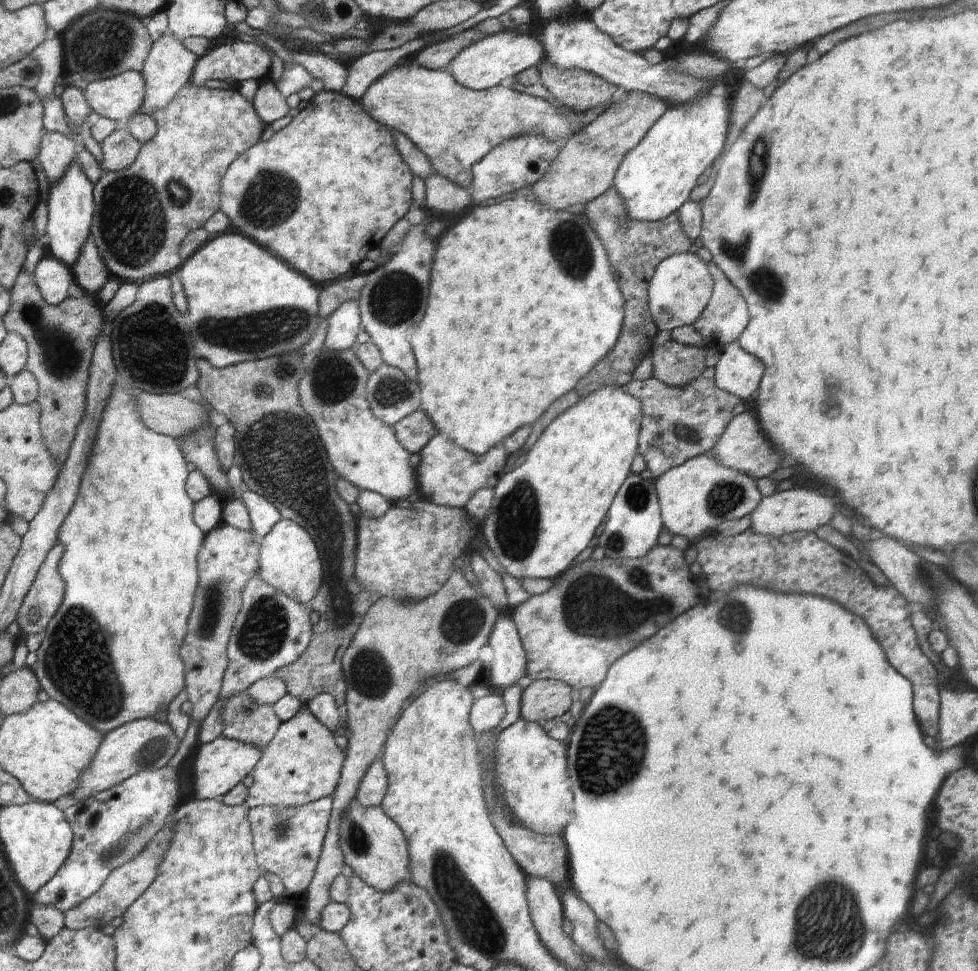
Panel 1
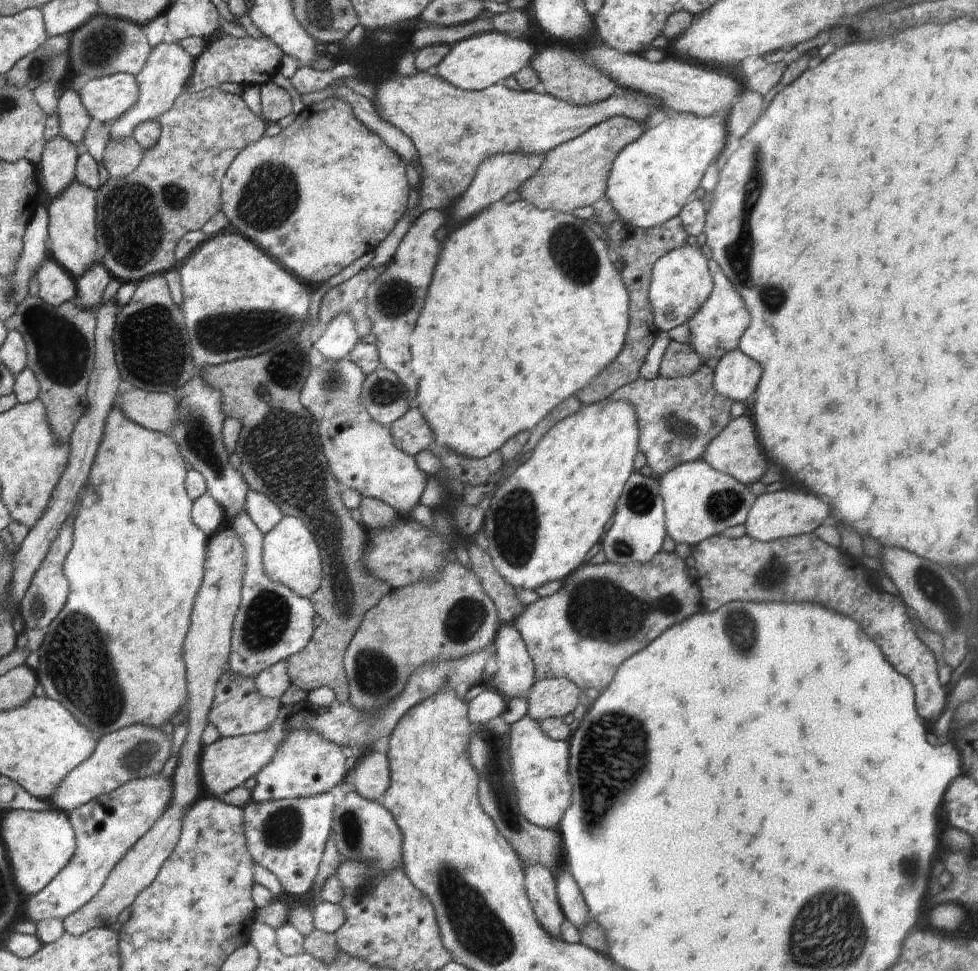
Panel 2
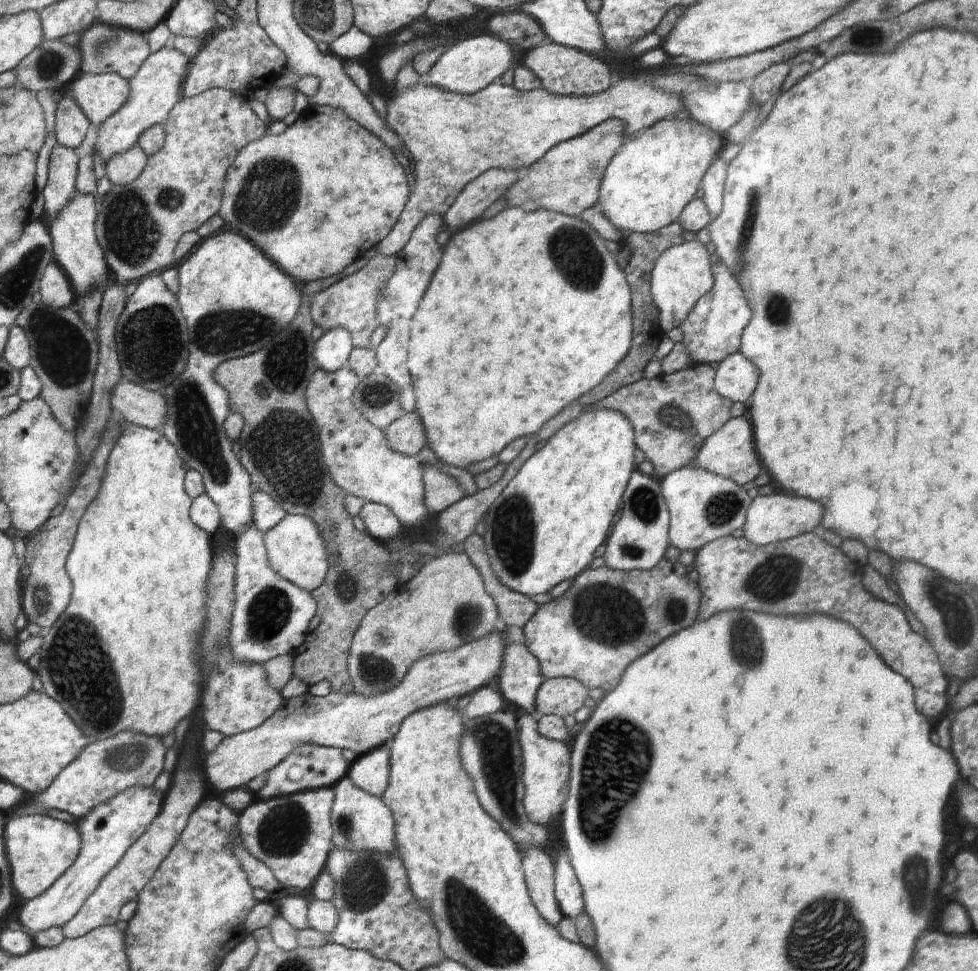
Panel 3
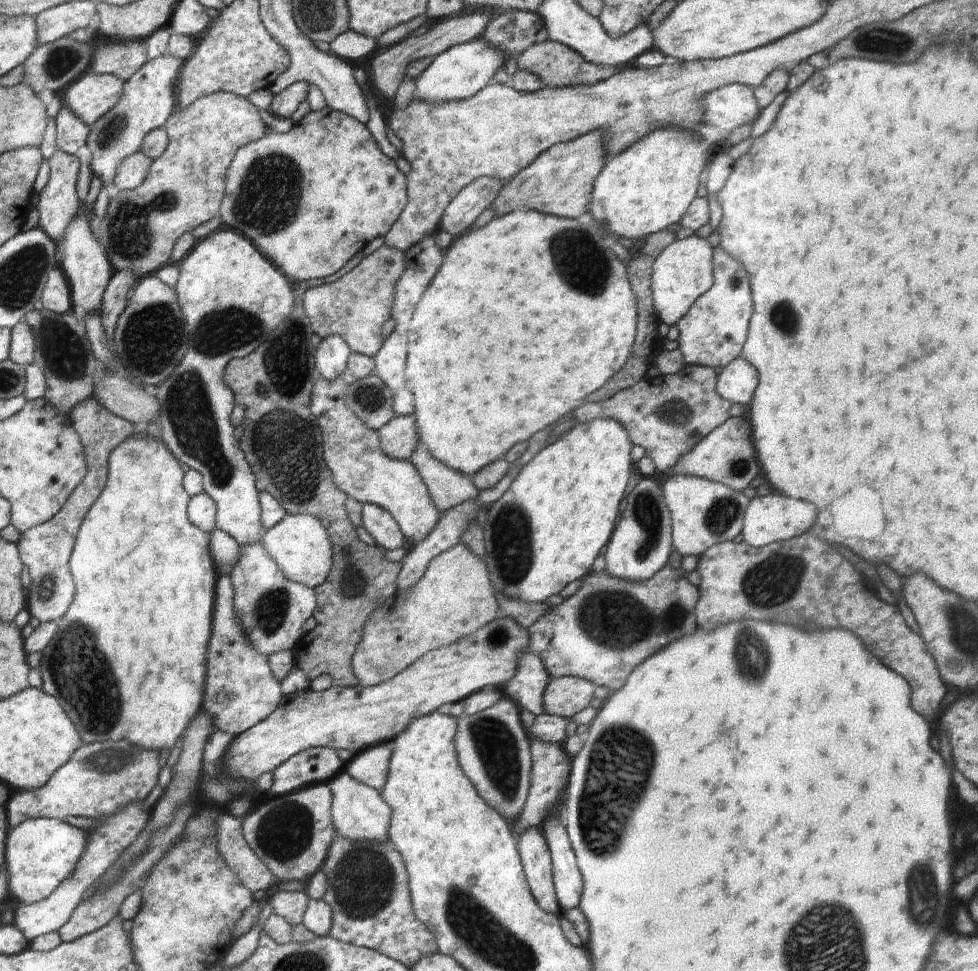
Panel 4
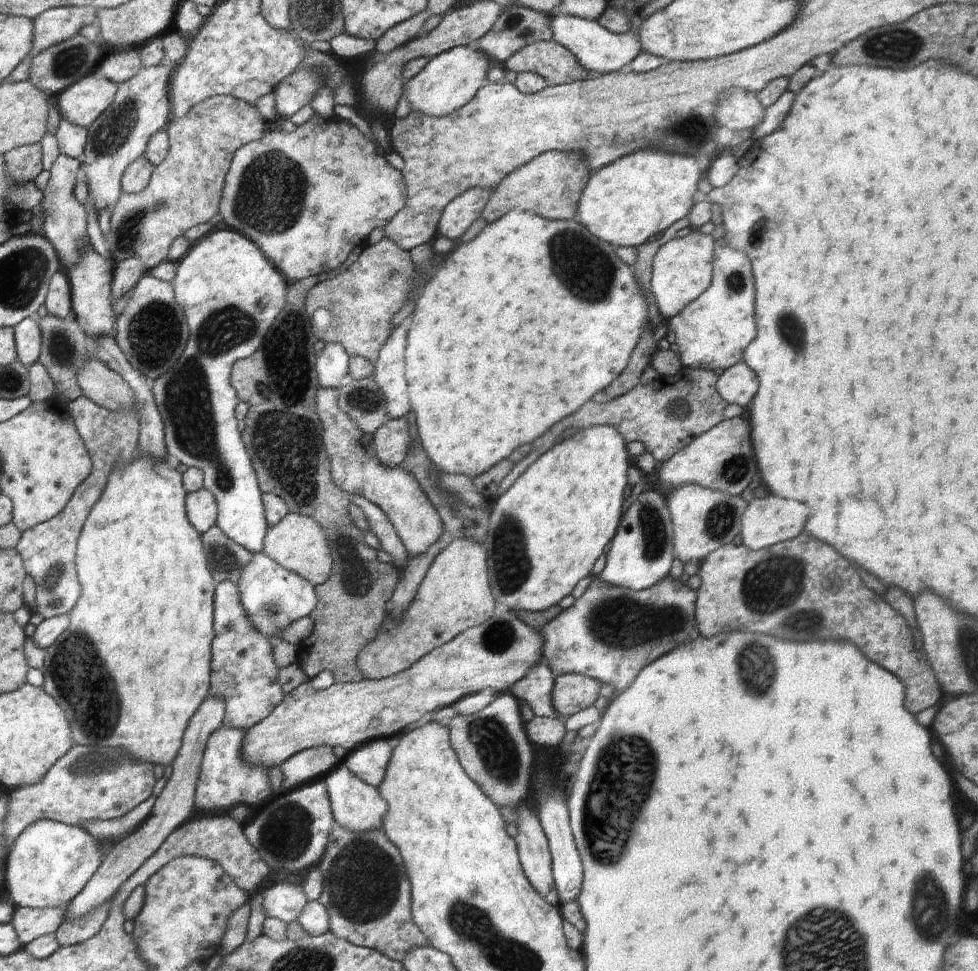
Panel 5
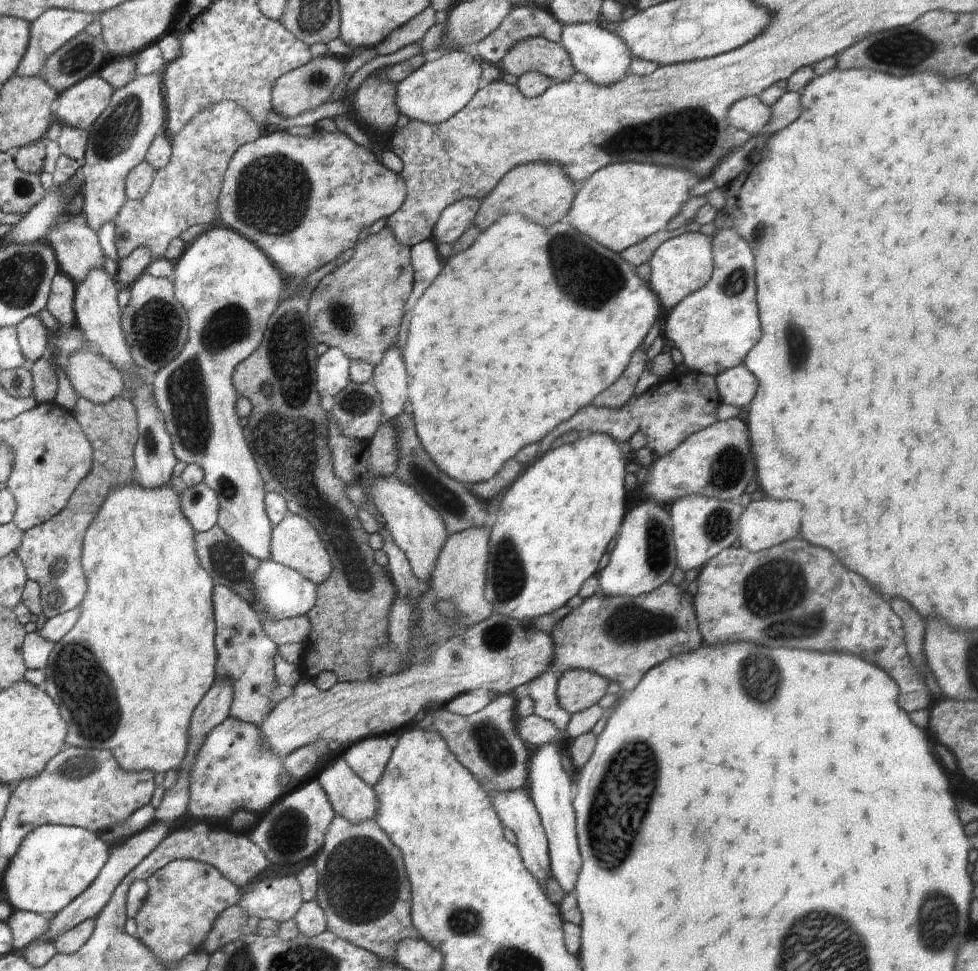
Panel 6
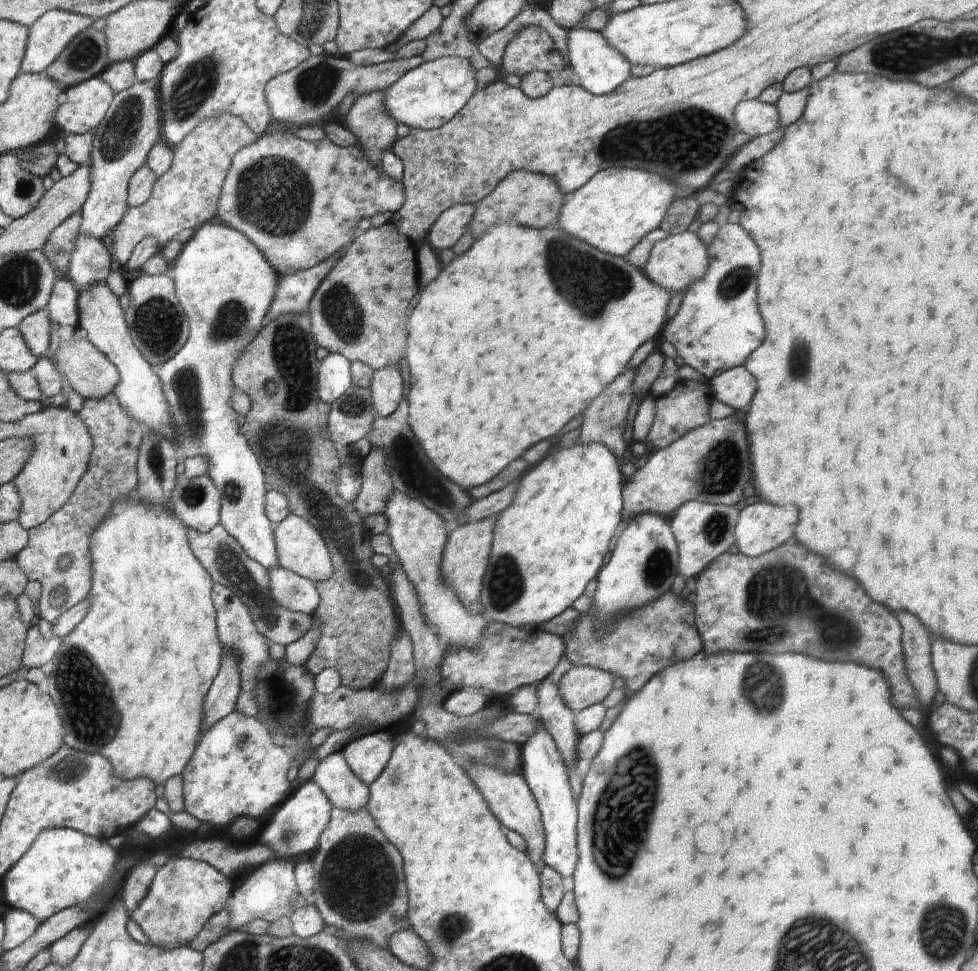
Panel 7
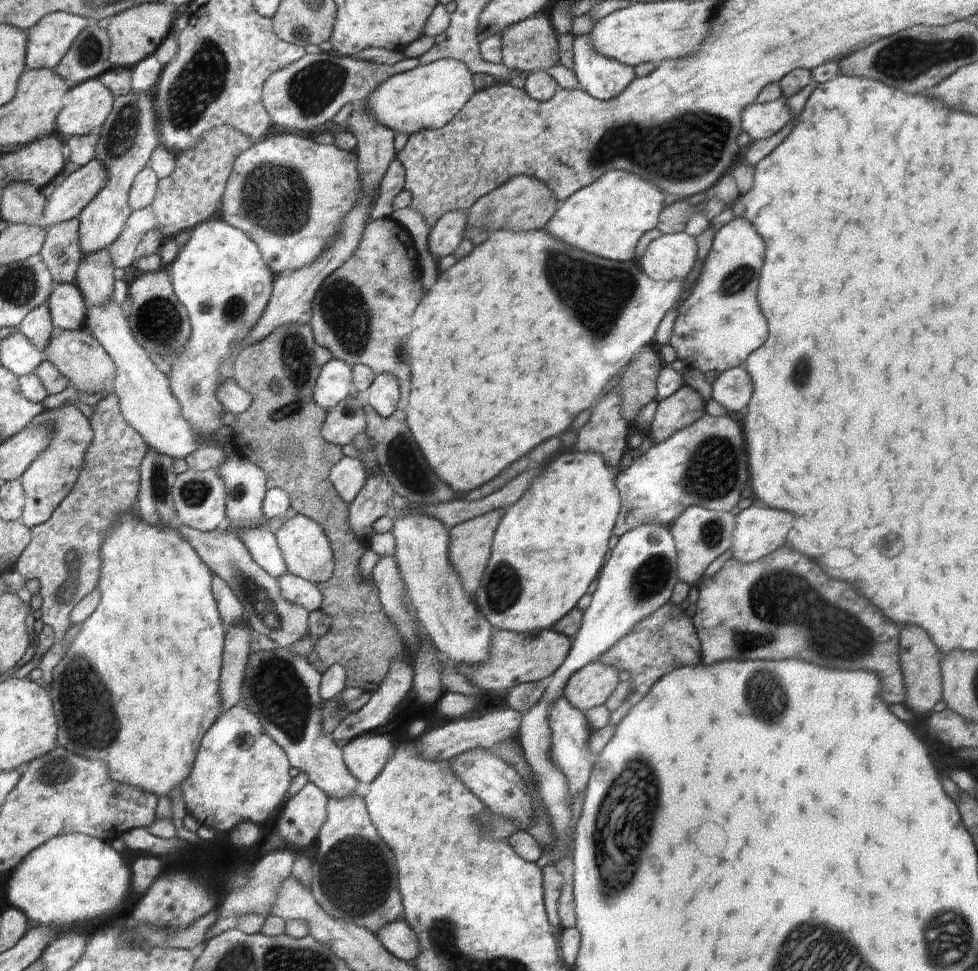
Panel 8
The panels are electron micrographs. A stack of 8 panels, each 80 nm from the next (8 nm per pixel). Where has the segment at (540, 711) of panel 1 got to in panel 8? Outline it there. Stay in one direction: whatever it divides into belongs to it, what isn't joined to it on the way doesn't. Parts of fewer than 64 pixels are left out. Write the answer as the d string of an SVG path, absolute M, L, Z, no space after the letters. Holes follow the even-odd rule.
M601 661L585 664L566 681L562 695L582 712L604 705L618 686L618 673Z

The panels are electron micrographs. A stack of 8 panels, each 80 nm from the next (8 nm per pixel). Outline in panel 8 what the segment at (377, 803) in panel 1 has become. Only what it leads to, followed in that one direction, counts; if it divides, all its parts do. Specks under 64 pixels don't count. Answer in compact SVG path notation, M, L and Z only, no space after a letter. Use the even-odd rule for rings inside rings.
M384 731L367 732L342 748L348 770L361 784L369 785L389 761L392 743Z

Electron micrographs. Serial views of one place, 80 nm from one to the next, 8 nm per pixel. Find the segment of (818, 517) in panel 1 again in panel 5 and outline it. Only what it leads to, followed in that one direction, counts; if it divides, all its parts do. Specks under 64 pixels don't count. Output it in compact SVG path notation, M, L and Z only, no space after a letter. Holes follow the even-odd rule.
M778 496L755 497L742 515L740 536L746 548L757 551L798 536L806 520L808 520L808 508L796 500L784 500Z

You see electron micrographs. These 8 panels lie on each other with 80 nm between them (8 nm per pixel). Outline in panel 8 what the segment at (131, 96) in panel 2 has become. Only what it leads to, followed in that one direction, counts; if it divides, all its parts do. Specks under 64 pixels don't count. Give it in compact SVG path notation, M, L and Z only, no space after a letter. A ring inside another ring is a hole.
M100 79L72 86L68 102L58 114L60 134L68 139L100 128L111 114L112 102L115 100L111 90Z

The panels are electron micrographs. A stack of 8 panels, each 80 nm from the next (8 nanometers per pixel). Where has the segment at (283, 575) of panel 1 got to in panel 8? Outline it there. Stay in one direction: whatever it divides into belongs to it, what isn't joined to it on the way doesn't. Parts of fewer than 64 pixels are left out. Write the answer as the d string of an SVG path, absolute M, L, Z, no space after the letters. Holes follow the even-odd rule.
M292 514L285 523L276 530L279 548L287 565L287 572L313 583L325 583L330 580L334 570L333 552L322 527L307 515Z

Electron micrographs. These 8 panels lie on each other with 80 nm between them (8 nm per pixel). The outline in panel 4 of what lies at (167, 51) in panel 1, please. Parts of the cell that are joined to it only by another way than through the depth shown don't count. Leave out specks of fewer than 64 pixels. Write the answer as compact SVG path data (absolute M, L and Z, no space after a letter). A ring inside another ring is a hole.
M168 52L147 61L139 71L124 82L124 95L119 100L119 104L90 126L91 134L86 144L92 154L89 167L93 174L100 176L103 182L106 181L112 190L119 164L127 156L134 155L142 148L143 140L152 130L164 128L174 112L176 106L174 86L180 76L180 68L182 68L182 59Z

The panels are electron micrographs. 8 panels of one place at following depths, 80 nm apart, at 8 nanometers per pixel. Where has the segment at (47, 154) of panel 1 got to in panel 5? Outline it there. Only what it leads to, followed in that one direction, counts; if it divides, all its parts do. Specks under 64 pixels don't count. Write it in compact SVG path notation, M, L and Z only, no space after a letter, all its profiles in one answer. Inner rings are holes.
M60 153L49 168L50 179L44 188L42 200L35 211L41 214L40 231L47 237L58 253L62 267L77 263L79 252L84 245L90 243L86 231L86 207L74 198L73 192L76 184L76 173L80 162L76 158Z

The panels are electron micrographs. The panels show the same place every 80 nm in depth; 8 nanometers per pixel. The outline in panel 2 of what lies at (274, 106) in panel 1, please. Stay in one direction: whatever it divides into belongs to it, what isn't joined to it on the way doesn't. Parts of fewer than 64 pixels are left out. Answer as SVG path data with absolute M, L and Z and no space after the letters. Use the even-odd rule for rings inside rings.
M278 81L263 84L259 97L261 115L269 123L277 123L292 112L292 97L279 86Z

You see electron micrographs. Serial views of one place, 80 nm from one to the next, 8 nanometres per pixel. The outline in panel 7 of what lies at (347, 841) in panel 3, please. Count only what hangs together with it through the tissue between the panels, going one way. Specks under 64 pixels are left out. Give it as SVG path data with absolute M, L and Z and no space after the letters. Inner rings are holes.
M335 749L321 760L311 779L324 791L334 807L356 812L366 808L368 804L369 788L350 770L341 749Z

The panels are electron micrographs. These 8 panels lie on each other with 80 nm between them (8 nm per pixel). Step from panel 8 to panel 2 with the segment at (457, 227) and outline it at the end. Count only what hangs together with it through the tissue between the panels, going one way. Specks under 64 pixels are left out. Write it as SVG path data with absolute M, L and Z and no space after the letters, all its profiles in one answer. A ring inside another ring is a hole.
M500 153L479 164L476 167L470 186L460 196L460 200L452 206L452 215L457 218L468 218L474 216L491 204L501 201L508 192L519 190L521 186L539 171L540 165L544 162L545 154L540 153Z

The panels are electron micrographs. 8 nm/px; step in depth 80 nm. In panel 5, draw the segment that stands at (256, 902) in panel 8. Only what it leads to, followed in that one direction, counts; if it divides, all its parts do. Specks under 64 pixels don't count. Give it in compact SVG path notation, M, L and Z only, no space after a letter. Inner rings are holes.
M282 883L261 892L268 917L276 917L288 924L296 921L308 902L300 885Z

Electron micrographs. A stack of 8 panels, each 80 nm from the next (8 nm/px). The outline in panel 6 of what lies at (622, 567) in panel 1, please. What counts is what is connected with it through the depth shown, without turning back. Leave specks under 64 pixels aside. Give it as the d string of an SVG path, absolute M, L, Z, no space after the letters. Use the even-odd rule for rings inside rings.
M670 581L648 594L635 597L596 592L585 598L578 608L562 617L553 626L550 636L554 645L550 664L553 670L563 673L568 669L580 669L592 671L610 682L614 680L620 685L619 698L635 689L653 666L663 663L671 656L696 650L703 640L696 620L693 596L685 589L685 585L675 585Z

